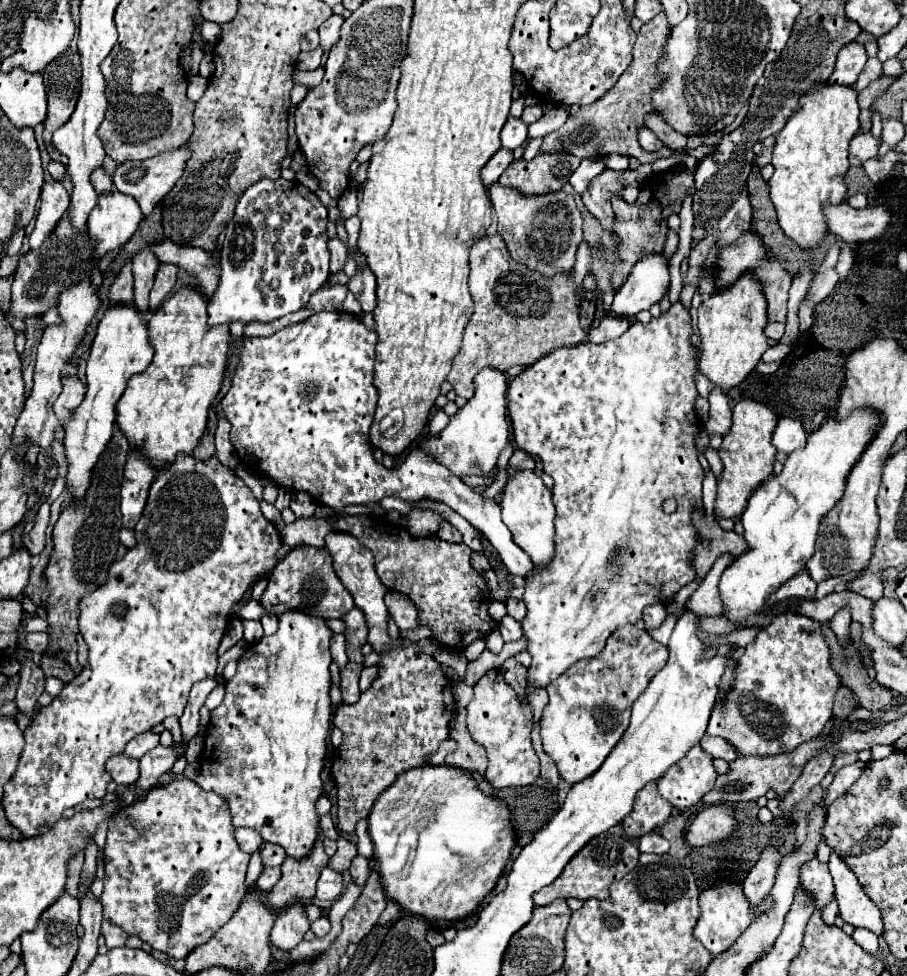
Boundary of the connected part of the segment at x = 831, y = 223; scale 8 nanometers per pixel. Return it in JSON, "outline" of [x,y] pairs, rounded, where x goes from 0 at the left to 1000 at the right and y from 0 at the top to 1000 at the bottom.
{"outline":[[[928,206],[926,210],[908,210],[906,214],[913,235],[933,249],[966,245],[981,228],[981,218],[975,212],[942,214],[935,206]]]}

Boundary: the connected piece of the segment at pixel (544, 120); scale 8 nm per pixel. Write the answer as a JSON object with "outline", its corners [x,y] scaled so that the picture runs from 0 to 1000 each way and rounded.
{"outline":[[[620,109],[610,110],[593,124],[582,129],[582,140],[600,140],[617,131],[625,123],[627,115]]]}

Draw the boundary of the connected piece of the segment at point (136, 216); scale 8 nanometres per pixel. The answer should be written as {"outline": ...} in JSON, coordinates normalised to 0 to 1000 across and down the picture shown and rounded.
{"outline":[[[130,196],[110,200],[108,214],[104,214],[104,218],[99,218],[99,226],[97,226],[97,239],[99,239],[99,245],[104,247],[104,278],[101,278],[104,296],[110,296],[110,292],[112,292],[112,278],[110,278],[112,263],[126,255],[139,251],[139,247],[152,235],[154,226],[157,226],[157,216],[154,216],[152,208],[148,206],[148,202],[130,198]]]}

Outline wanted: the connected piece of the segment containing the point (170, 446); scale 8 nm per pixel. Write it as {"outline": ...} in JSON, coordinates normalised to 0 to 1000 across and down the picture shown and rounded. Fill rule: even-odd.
{"outline":[[[216,292],[198,294],[163,329],[170,368],[161,380],[143,386],[135,409],[128,415],[128,433],[141,452],[157,460],[176,481],[196,464],[212,464],[227,433],[229,419],[238,409],[254,358],[254,333],[229,333],[229,306]]]}

